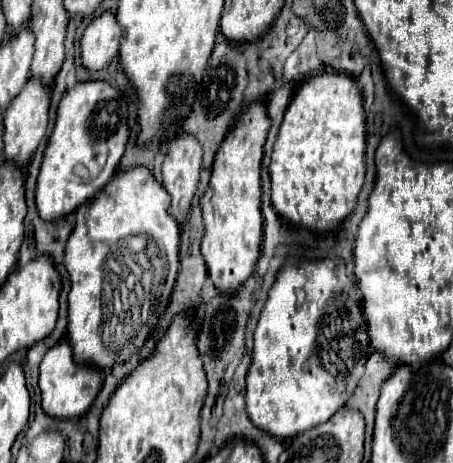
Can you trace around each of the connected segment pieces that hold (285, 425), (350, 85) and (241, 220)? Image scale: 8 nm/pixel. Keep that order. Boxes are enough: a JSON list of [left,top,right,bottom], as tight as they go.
[[246,258,372,439],[272,73,366,231],[200,103,270,293]]

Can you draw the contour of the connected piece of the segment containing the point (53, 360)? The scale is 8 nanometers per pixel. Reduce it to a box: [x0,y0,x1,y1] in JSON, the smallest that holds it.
[40,341,102,421]

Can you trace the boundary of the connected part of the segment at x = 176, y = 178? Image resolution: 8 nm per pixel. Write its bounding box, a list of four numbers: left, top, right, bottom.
[162,135,202,225]

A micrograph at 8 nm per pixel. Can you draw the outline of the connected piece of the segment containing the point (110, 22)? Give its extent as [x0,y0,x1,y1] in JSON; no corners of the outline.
[80,11,122,71]

